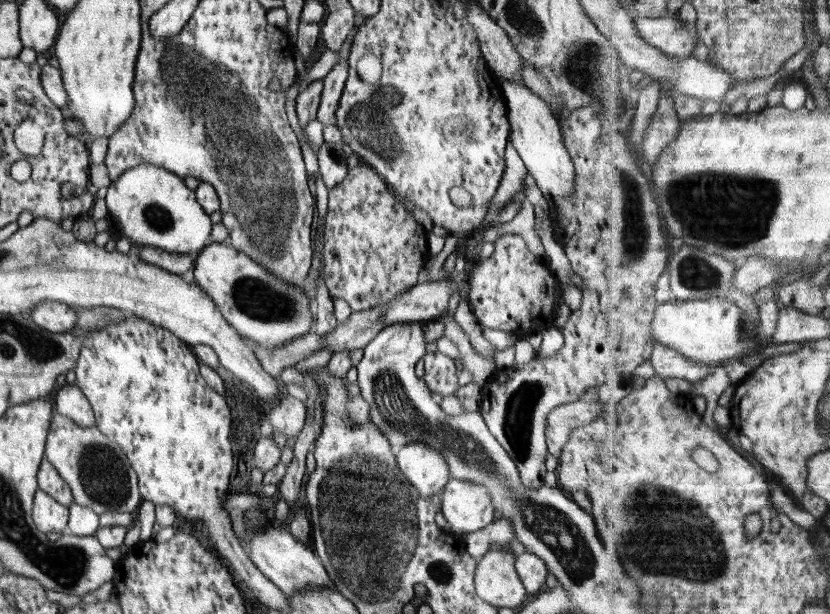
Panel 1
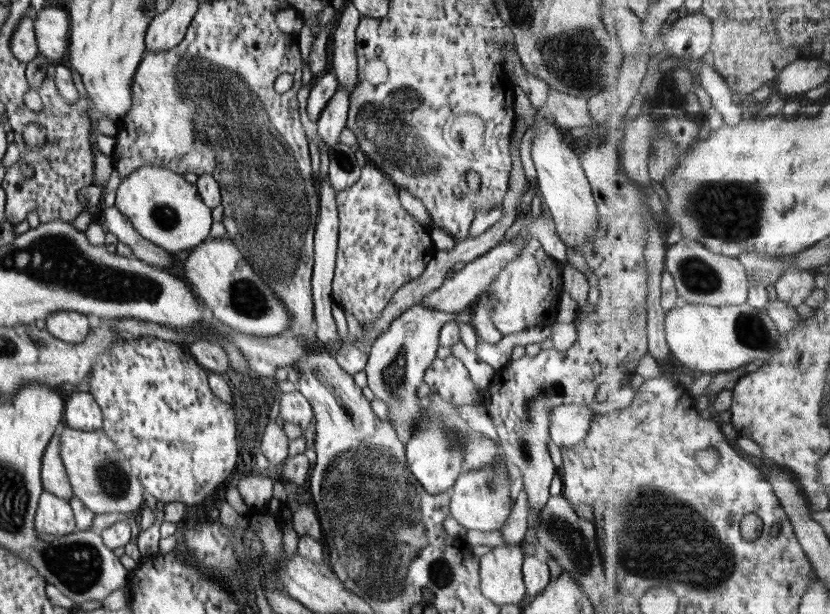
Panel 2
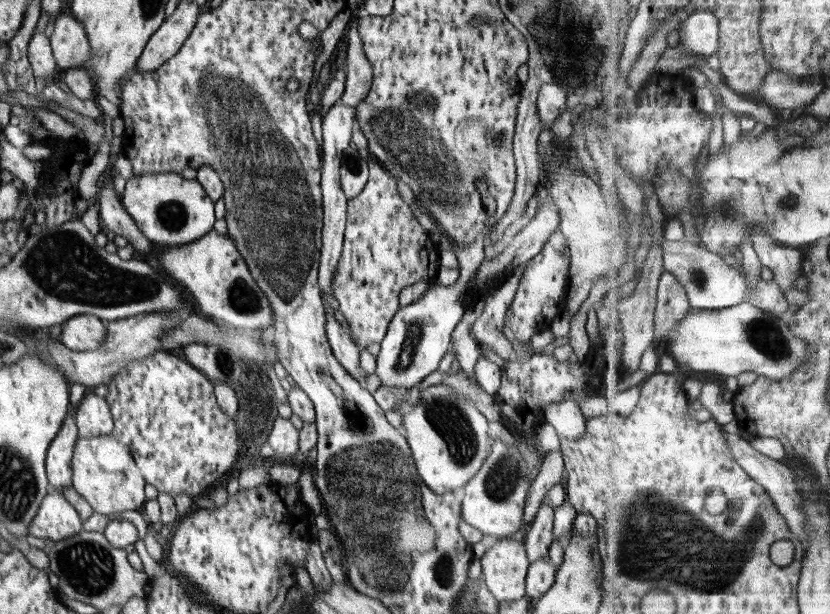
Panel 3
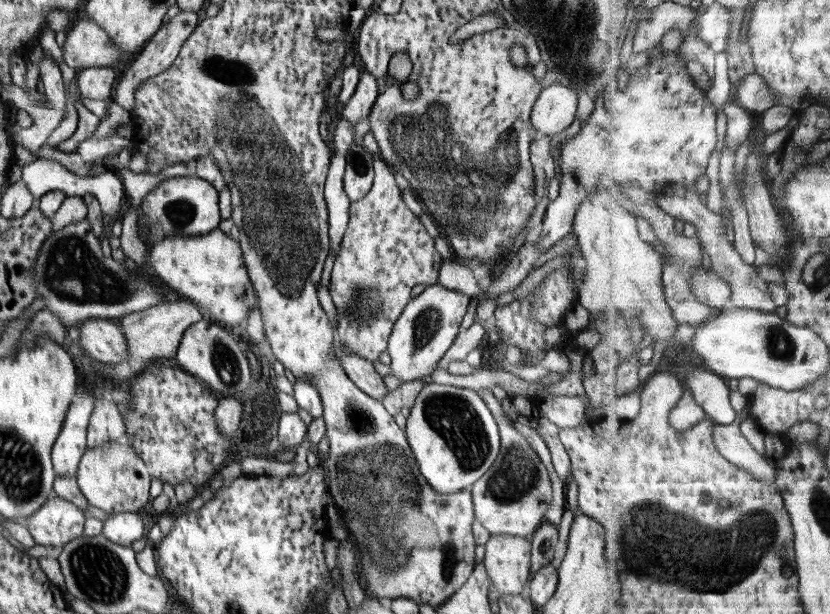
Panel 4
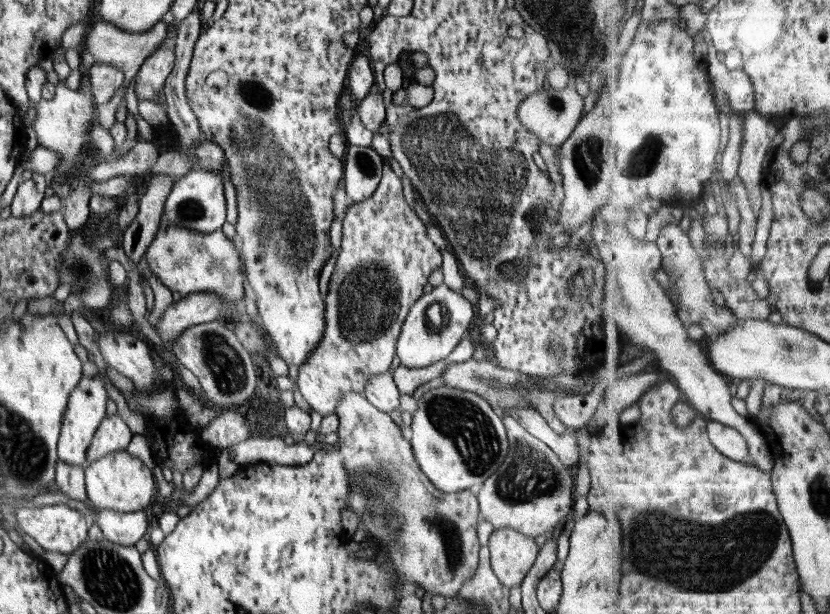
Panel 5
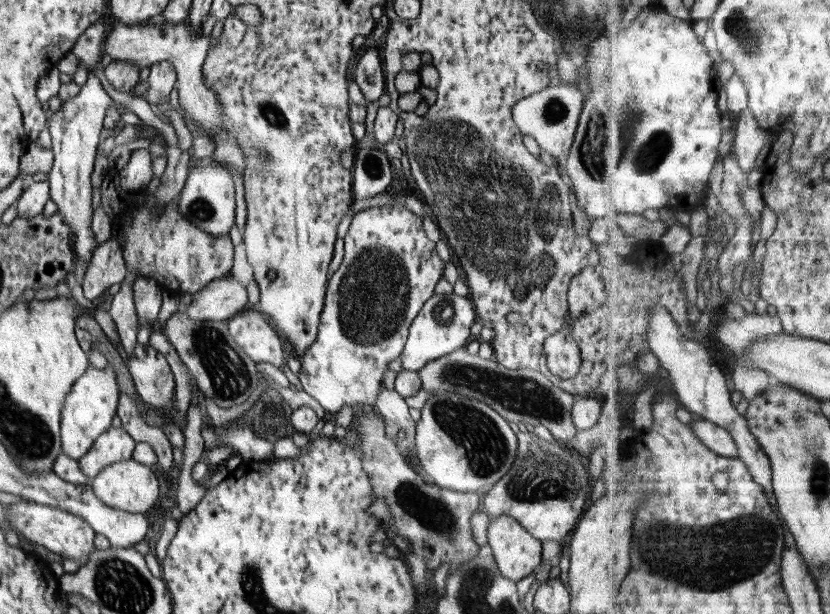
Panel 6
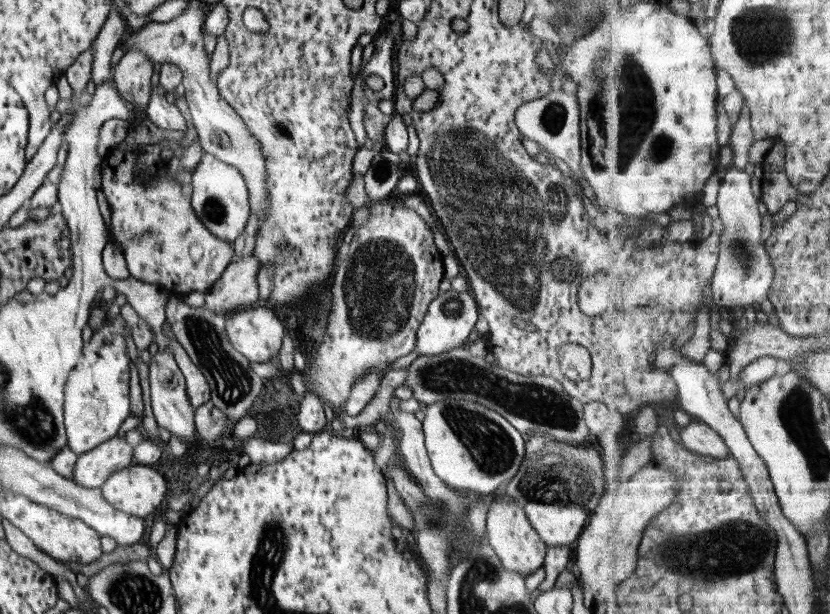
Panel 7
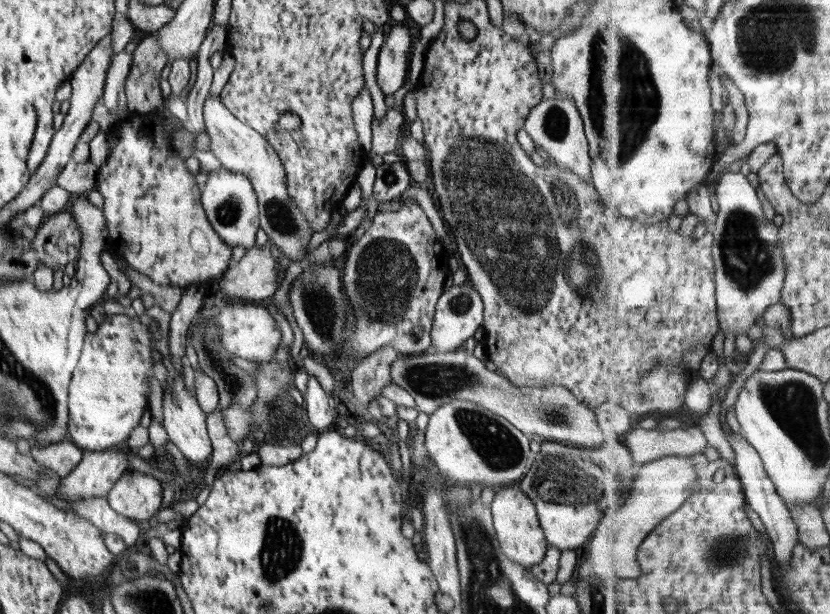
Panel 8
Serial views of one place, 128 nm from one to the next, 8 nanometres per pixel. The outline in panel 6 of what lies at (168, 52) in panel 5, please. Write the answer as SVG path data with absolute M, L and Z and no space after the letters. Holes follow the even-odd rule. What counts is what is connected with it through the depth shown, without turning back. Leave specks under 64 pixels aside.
M161 61L150 65L148 74L148 89L145 99L150 105L167 102L170 92L174 90L177 84L177 72L175 66L170 62Z

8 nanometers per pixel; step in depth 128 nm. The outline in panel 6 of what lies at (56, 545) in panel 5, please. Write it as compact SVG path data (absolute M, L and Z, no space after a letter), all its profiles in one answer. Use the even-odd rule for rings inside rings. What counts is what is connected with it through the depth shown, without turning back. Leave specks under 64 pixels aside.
M26 502L8 505L6 510L7 520L10 525L22 533L22 538L26 542L36 542L59 554L62 558L86 558L95 548L94 530L83 520L82 517L72 514L68 511L52 507L42 503Z

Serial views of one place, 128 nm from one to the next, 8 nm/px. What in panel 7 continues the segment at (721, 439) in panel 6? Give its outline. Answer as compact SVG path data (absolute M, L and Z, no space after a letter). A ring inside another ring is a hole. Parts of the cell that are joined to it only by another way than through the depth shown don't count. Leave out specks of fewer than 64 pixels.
M702 420L684 427L681 436L682 442L686 443L686 446L692 450L722 459L731 456L732 450L730 450L722 433Z

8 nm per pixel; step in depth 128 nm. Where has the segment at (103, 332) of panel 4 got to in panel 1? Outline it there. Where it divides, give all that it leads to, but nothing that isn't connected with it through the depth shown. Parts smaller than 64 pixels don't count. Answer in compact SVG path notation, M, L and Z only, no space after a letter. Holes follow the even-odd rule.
M40 301L28 315L38 326L55 333L65 333L76 327L76 309L61 302Z

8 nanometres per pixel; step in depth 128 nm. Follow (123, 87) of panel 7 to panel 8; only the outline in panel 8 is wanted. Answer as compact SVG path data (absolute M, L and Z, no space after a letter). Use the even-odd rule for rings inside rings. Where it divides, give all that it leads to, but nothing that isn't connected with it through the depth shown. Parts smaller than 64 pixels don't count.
M150 32L133 52L132 67L124 81L127 107L131 114L153 113L165 104L159 78L169 60L159 50L157 39Z

